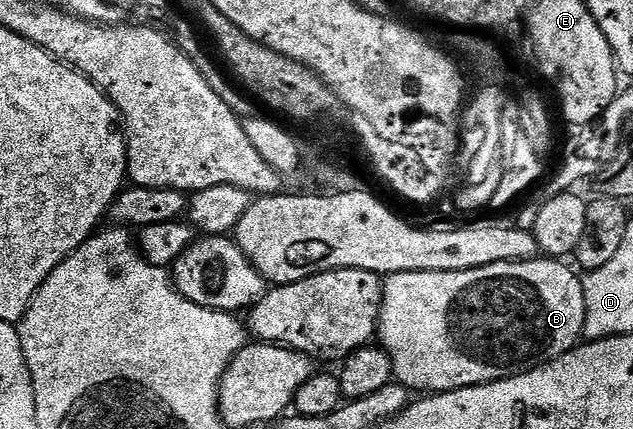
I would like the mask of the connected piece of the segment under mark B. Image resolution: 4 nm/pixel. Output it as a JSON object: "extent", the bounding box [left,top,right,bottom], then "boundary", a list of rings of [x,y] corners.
{"extent":[377,257,585,393],"boundary":[[[536,257],[525,261],[497,261],[493,265],[481,265],[477,269],[464,271],[402,271],[386,276],[383,279],[383,304],[379,314],[377,339],[391,359],[394,382],[411,393],[438,393],[480,387],[483,383],[507,379],[510,375],[519,375],[522,371],[539,367],[580,346],[585,329],[585,289],[582,278],[578,274],[575,276],[576,268],[566,267],[563,263],[566,262],[555,257]]]}

